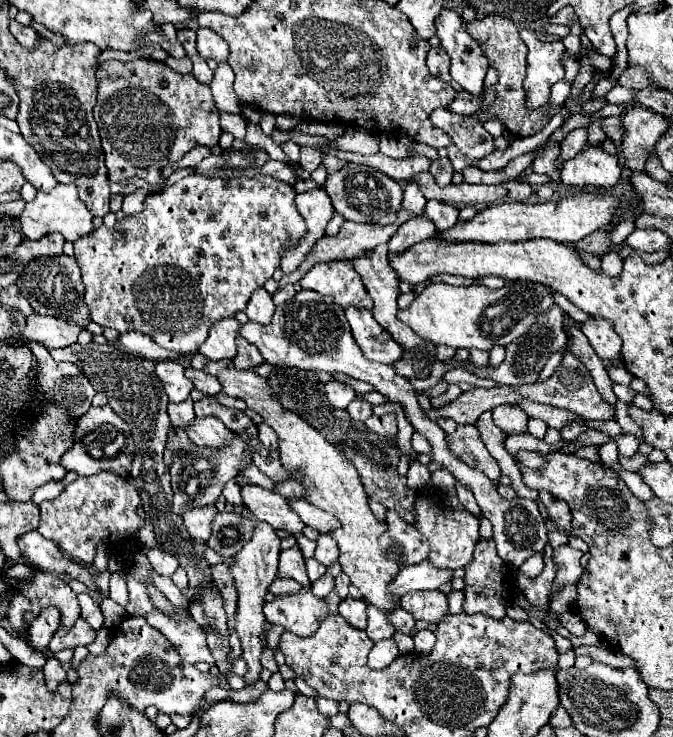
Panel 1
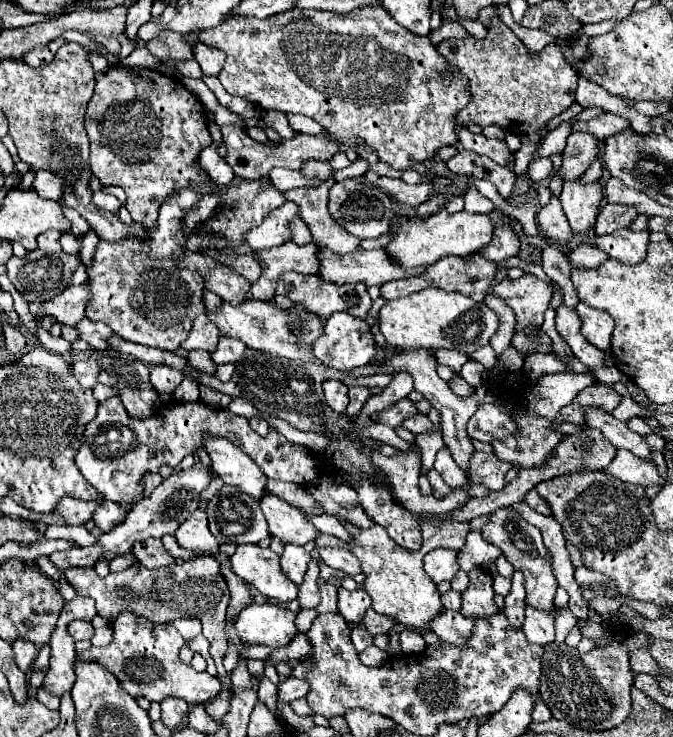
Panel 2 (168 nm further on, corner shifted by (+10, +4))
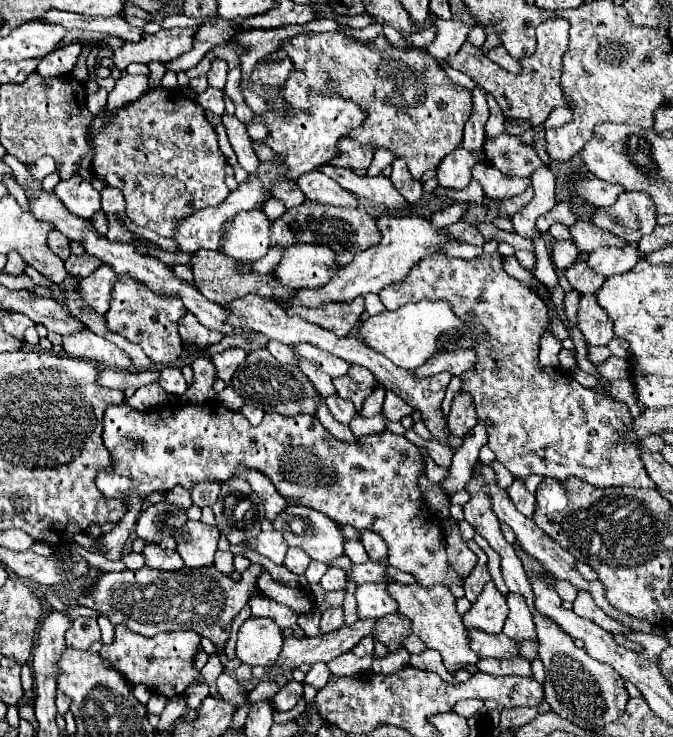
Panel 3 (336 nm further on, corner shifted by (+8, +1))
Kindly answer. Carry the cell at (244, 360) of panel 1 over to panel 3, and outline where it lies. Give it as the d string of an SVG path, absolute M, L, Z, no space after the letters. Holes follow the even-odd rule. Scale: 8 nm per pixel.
M229 347L229 349L213 355L213 365L215 365L215 369L217 369L219 379L223 379L223 381L229 383L231 377L233 377L233 373L235 373L235 369L237 369L237 365L239 365L245 357L247 357L247 353L245 353L241 347Z

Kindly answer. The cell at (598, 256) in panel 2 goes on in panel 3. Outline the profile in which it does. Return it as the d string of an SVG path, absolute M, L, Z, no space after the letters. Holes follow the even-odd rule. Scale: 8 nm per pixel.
M575 261L569 269L565 269L565 277L579 293L595 293L603 285L603 275L595 275L585 261Z

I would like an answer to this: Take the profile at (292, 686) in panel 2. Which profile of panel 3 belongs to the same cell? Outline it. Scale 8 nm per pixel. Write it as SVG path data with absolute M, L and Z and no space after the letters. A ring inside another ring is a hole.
M315 663L315 665L311 667L311 671L305 675L303 685L313 685L313 687L319 691L319 689L325 687L325 683L329 681L329 677L331 677L331 673L329 673L327 665L325 665L325 663Z

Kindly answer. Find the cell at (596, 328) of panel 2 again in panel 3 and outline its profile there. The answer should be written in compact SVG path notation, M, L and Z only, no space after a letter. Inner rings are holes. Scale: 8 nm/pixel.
M591 293L581 297L577 321L579 321L579 329L589 345L607 345L615 337L609 315L599 307L597 299Z

